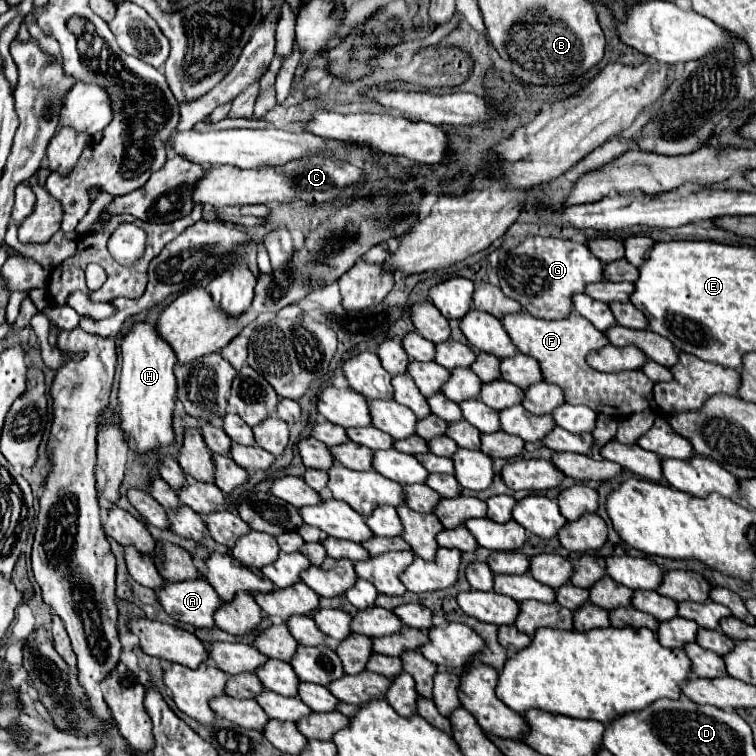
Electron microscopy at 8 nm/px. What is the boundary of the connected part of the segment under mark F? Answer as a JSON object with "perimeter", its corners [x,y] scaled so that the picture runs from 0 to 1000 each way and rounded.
{"perimeter":[[[694,411],[676,414],[663,422],[671,443],[676,446],[684,464],[702,470],[713,478],[718,501],[734,507],[747,517],[747,533],[776,536],[787,546],[800,549],[837,549],[853,544],[864,530],[864,504],[851,496],[851,491],[824,491],[824,493],[792,493],[776,485],[774,470],[800,459],[806,451],[790,438],[774,419],[755,414],[750,422],[721,425],[710,422]]]}

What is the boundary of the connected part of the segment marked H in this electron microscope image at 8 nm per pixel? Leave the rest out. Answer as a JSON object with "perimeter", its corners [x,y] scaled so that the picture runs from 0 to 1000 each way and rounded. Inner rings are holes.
{"perimeter":[[[179,425],[173,438],[160,446],[160,507],[157,507],[157,549],[160,565],[171,575],[173,589],[184,599],[205,597],[216,589],[229,586],[229,536],[231,536],[231,496],[229,483],[234,478],[226,456],[213,448],[205,427],[200,425]]]}

